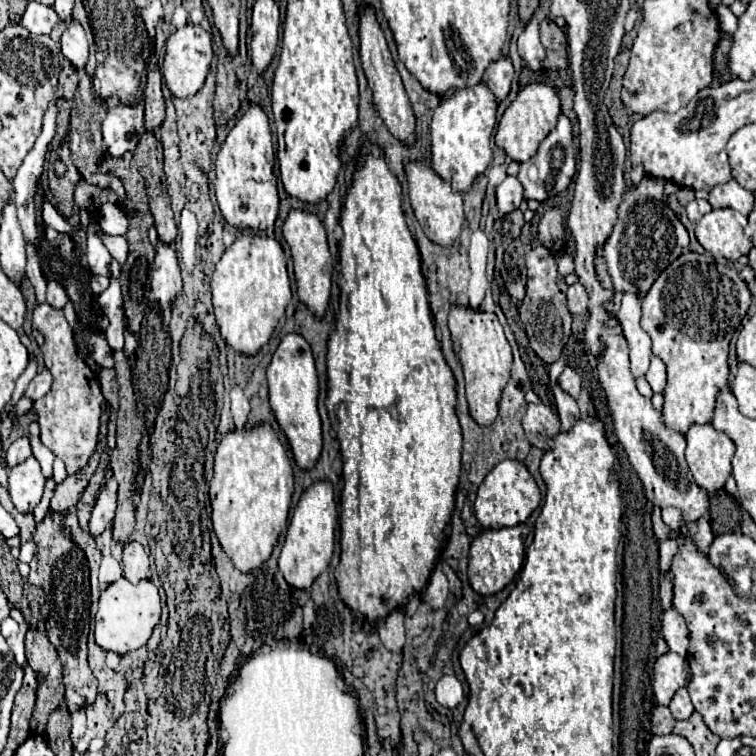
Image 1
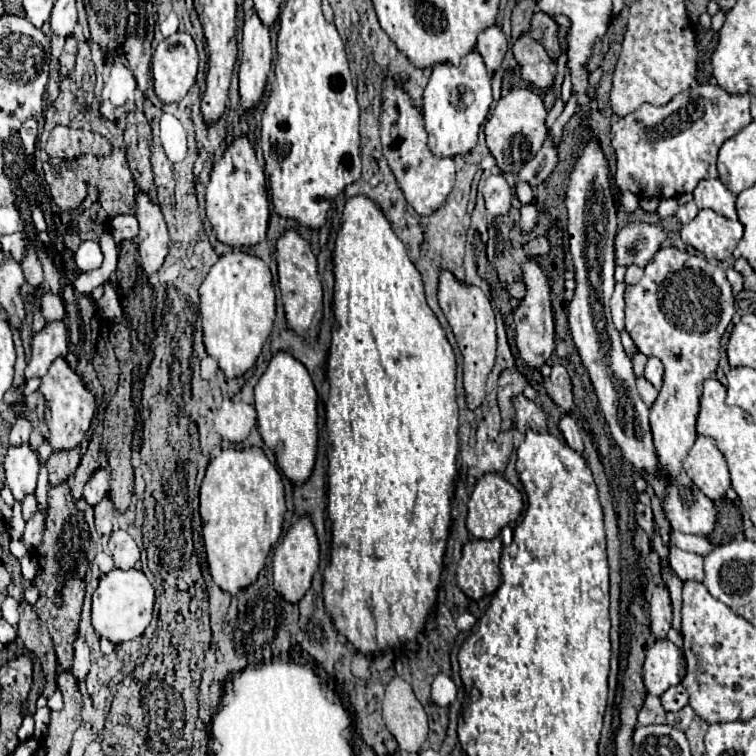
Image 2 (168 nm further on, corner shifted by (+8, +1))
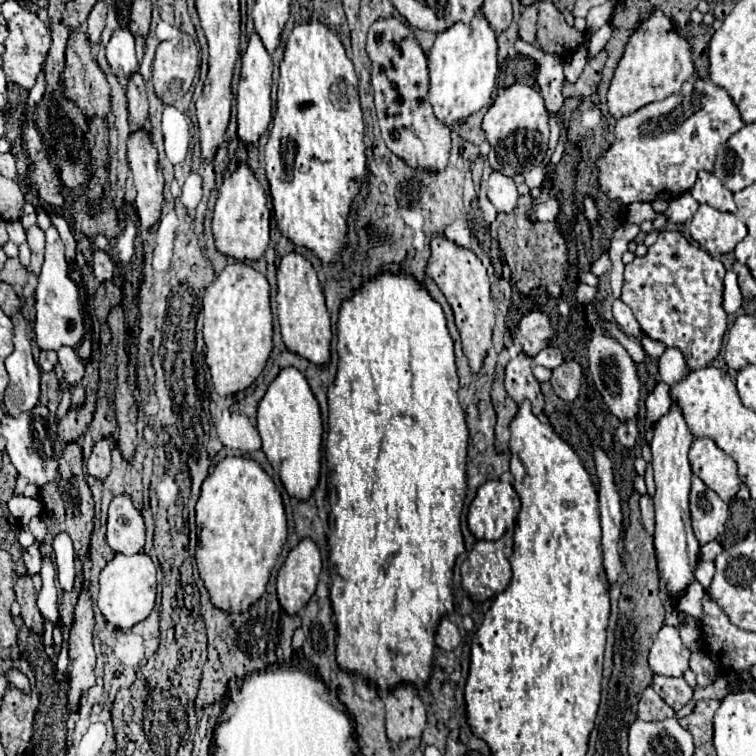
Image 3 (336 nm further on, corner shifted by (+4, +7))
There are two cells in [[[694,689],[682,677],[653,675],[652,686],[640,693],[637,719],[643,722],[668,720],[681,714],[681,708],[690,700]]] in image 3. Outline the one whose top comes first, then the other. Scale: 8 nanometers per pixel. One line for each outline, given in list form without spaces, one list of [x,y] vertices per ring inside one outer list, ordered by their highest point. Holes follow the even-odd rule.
[[[653,675],[652,688],[663,698],[677,715],[681,714],[681,708],[690,700],[693,702],[694,689],[691,689],[682,677],[670,677]]]
[[[652,686],[640,693],[637,707],[637,719],[643,722],[658,722],[678,716],[675,710],[663,701]]]

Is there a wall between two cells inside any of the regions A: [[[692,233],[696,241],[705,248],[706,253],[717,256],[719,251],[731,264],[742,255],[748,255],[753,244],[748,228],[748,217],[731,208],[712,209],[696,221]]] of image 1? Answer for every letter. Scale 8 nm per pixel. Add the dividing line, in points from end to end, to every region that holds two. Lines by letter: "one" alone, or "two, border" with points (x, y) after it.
A: one

